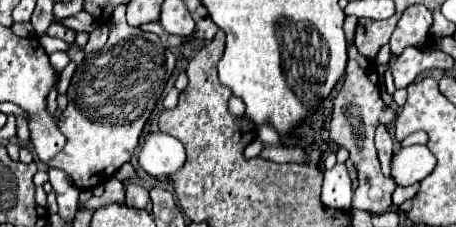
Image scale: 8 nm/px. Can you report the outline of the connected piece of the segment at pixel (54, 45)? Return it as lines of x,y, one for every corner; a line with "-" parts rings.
41,35
41,37
39,37
39,43
43,45
43,49
45,49
47,53
53,53
53,51
67,51
67,47
69,47
69,45
65,45
63,41
53,39
53,37
47,37
47,35

